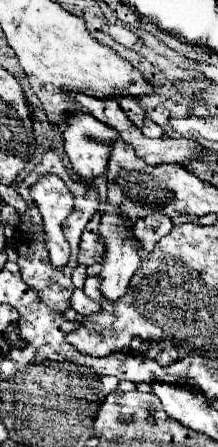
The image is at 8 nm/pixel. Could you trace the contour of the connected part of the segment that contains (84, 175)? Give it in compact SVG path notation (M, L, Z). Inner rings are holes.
M71 115L63 127L65 153L69 157L71 169L87 183L105 173L109 159L109 145L105 141L117 139L117 131L103 127L91 115ZM85 135L97 137L97 141L87 141Z

